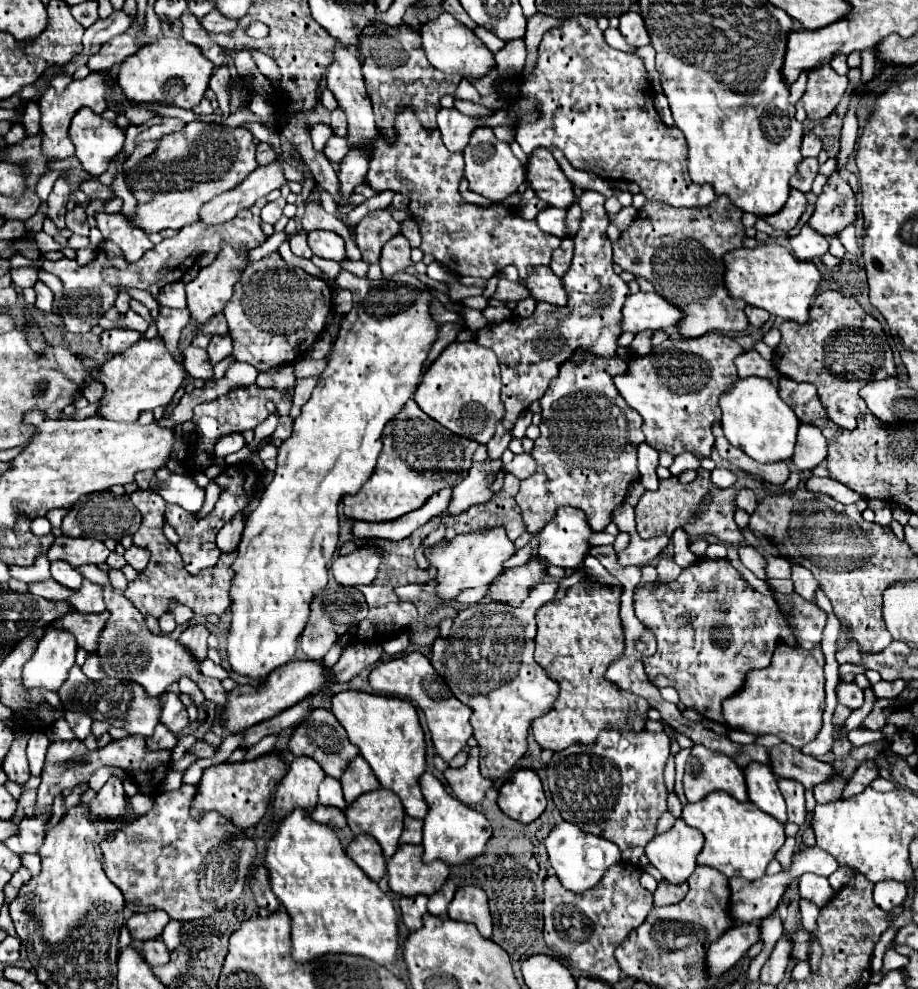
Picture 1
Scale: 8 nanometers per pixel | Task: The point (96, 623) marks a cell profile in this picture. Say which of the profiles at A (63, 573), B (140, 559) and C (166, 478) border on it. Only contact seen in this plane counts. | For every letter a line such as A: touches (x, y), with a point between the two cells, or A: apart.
A: apart
B: apart
C: apart

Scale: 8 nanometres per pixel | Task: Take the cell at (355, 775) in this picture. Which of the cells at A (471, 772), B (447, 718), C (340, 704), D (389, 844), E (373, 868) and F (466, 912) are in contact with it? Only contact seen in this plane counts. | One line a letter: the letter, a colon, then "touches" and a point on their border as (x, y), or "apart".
A: apart
B: apart
C: touches (371, 769)
D: touches (363, 793)
E: apart
F: apart

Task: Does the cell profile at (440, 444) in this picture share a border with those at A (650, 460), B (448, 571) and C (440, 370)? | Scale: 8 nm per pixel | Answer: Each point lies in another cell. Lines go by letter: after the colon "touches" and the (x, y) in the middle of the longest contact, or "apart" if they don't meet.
A: apart
B: apart
C: touches (443, 425)

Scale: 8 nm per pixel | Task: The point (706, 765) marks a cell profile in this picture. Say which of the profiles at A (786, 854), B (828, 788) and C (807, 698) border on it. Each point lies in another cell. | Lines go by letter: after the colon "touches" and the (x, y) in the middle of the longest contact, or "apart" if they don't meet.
A: apart
B: apart
C: apart

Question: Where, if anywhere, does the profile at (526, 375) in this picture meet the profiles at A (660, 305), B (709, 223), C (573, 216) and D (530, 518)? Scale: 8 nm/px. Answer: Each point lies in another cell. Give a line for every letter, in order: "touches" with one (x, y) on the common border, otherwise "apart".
A: touches (621, 312)
B: touches (612, 253)
C: touches (581, 219)
D: touches (568, 360)

